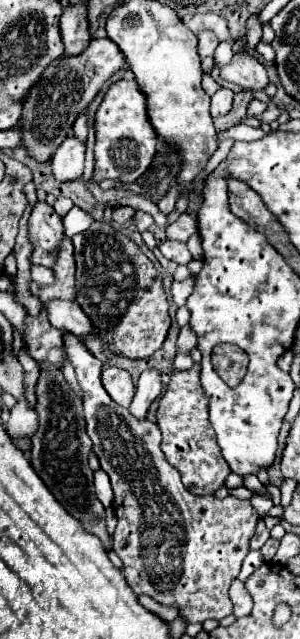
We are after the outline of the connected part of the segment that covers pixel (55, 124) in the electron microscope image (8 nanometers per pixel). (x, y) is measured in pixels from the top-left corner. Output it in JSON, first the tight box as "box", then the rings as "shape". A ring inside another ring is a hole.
{"box":[21,38,125,162],"shape":[[[95,38],[79,56],[61,56],[53,60],[39,78],[39,84],[29,92],[25,100],[21,116],[25,150],[41,162],[49,160],[59,144],[65,140],[65,136],[71,134],[75,118],[87,108],[101,86],[123,66],[125,56],[111,38]]]}

